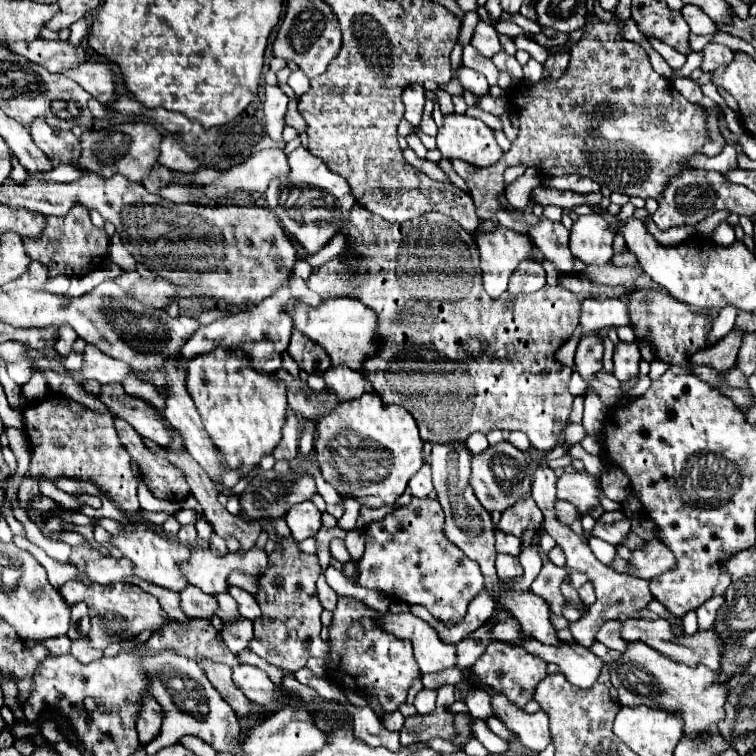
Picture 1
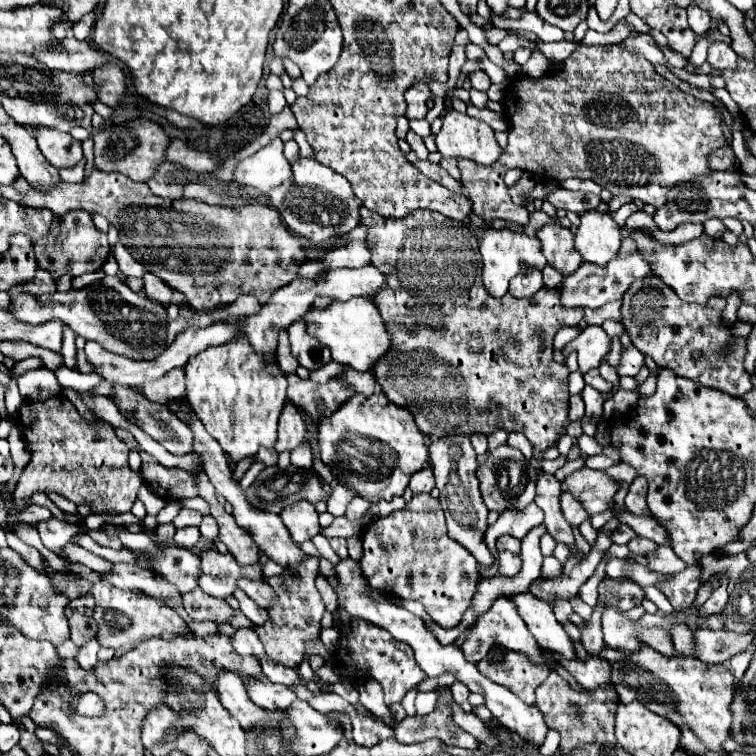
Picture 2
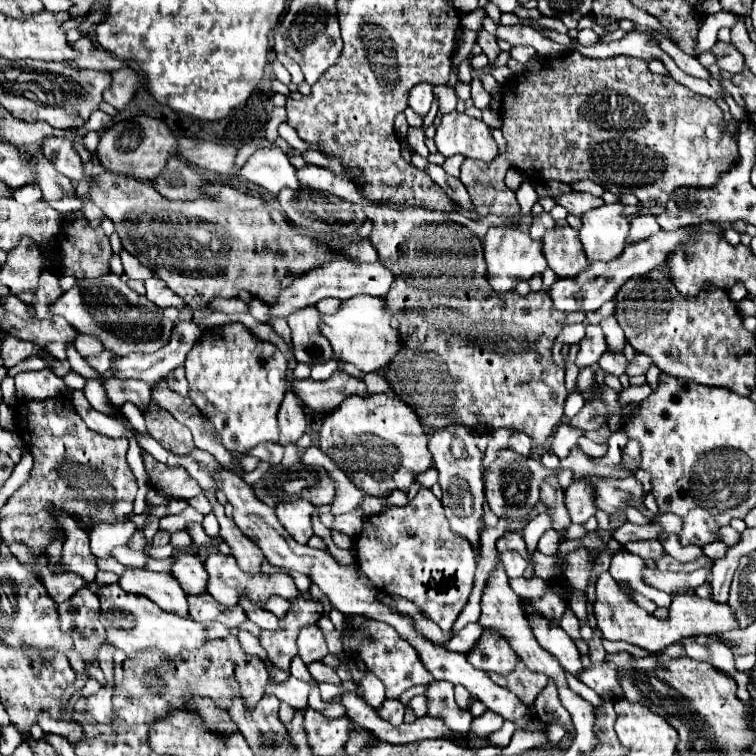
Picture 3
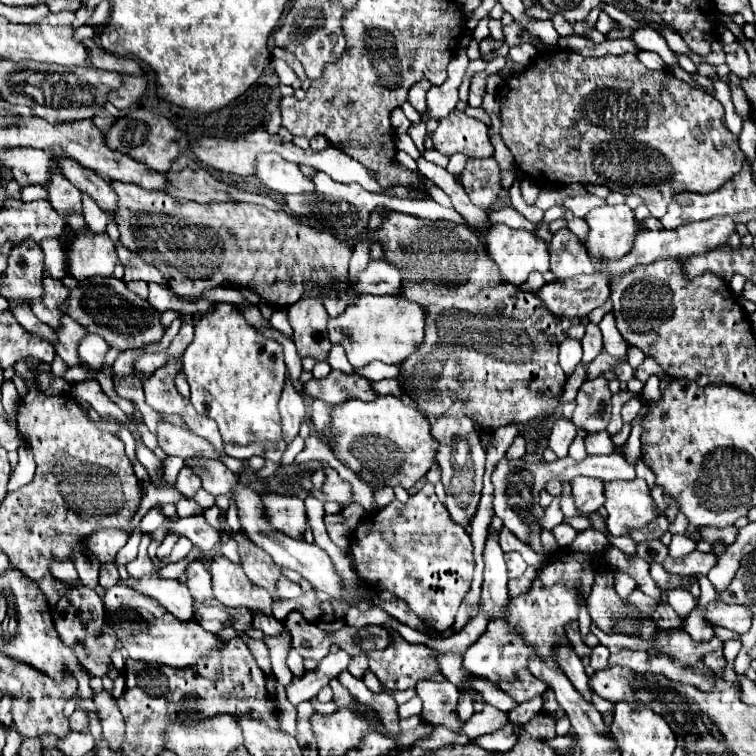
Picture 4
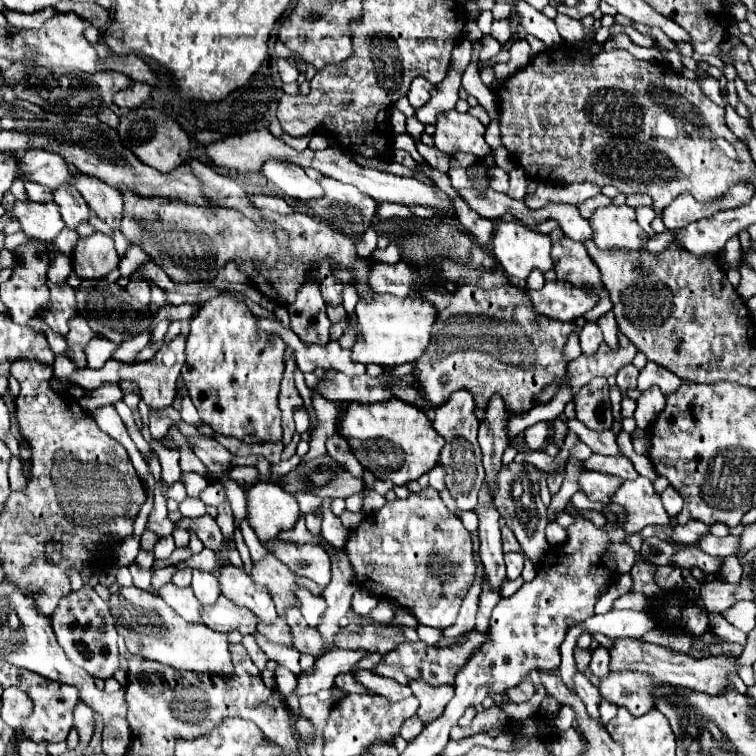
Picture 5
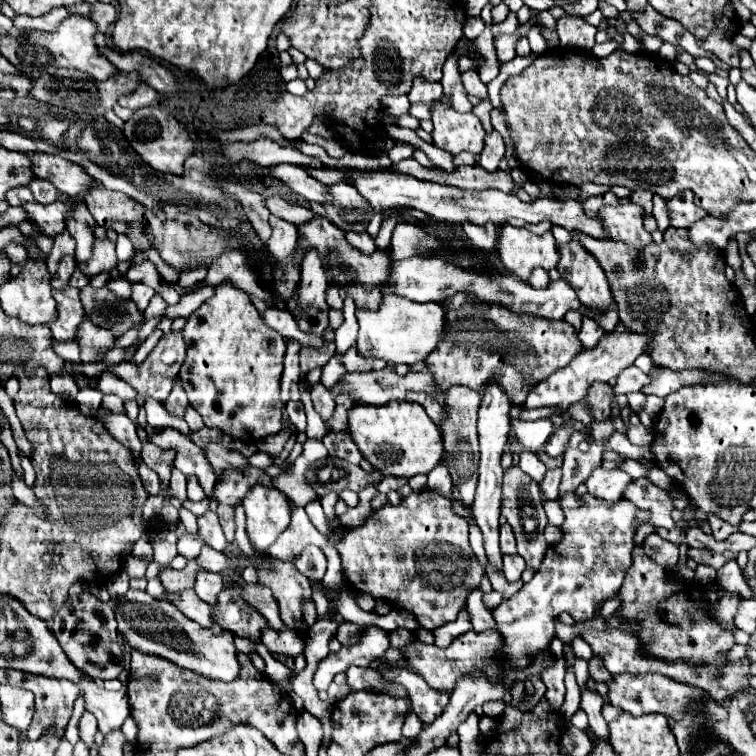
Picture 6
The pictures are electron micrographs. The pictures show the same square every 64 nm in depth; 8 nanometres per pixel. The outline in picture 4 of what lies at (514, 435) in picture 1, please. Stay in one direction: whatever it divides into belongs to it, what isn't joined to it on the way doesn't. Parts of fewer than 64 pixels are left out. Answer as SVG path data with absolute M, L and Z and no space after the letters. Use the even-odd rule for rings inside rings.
M519 435L506 451L504 458L512 460L521 458L526 452L524 439Z

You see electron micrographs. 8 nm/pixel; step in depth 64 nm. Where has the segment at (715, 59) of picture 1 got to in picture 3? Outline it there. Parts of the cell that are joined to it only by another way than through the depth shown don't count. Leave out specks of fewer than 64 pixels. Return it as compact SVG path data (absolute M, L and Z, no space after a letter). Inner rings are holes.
M716 42L714 44L714 52L718 54L718 66L726 72L732 74L740 74L744 70L744 56L738 52L738 48L734 48L732 44L724 44L724 42Z

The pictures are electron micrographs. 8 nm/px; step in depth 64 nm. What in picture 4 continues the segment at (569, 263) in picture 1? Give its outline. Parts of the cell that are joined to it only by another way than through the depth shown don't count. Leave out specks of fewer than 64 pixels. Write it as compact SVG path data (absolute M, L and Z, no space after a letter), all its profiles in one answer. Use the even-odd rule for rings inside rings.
M566 228L558 230L550 240L550 270L560 276L560 270L574 270L574 274L592 274L594 264L584 244L580 244Z

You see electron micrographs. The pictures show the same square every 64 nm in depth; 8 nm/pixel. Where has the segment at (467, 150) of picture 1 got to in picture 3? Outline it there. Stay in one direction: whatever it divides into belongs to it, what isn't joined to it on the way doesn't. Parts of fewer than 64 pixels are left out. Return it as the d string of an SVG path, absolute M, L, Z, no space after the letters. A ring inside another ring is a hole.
M450 112L442 116L442 124L434 136L436 148L444 156L462 154L466 158L476 158L490 162L498 156L498 146L490 136L490 128L476 118L466 118L462 112Z

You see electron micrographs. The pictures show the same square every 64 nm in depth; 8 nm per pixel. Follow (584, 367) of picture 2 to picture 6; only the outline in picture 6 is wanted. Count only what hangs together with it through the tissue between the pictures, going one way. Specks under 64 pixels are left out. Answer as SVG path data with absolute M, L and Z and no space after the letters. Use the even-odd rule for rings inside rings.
M584 316L582 318L582 326L580 326L578 338L584 344L584 348L594 348L602 334L604 334L604 328L598 324L598 320L594 320L590 316Z

